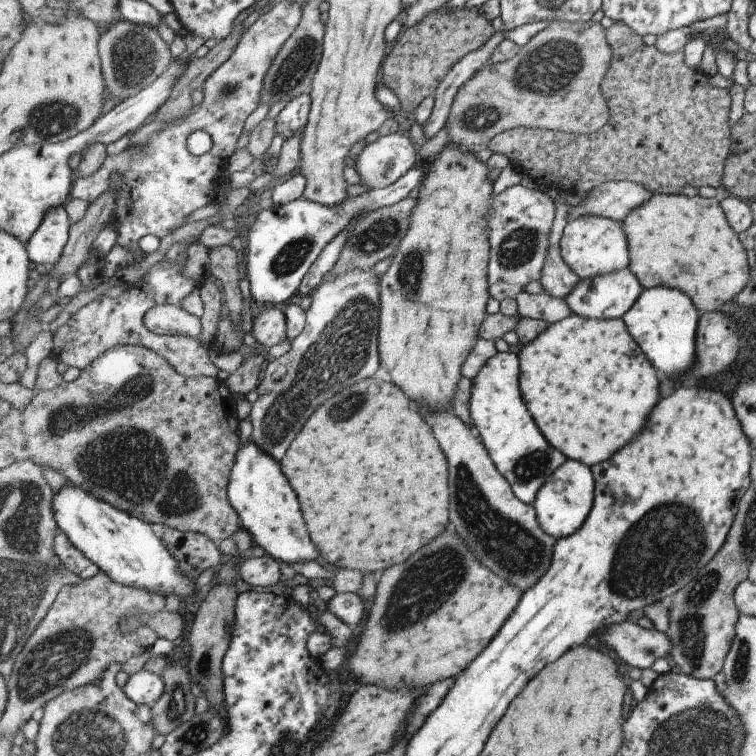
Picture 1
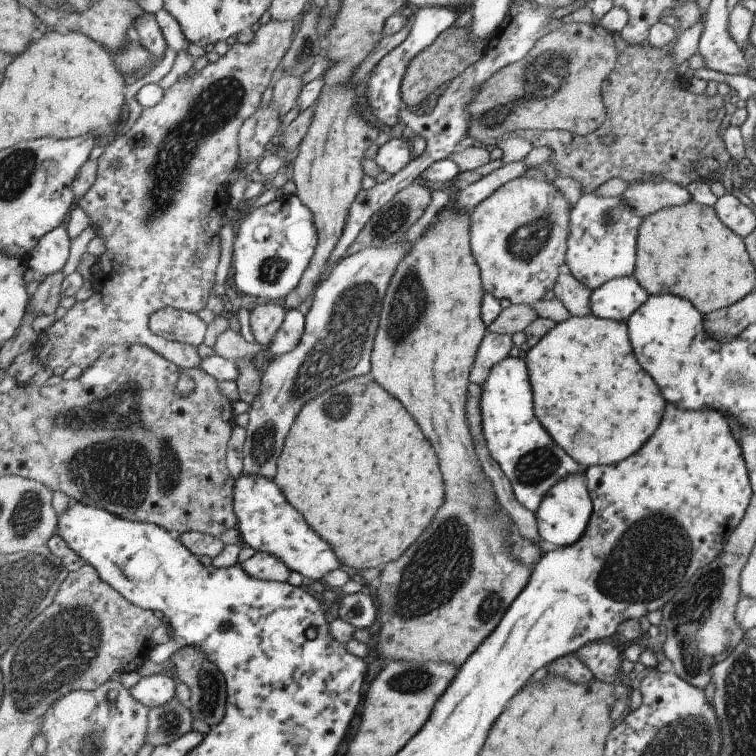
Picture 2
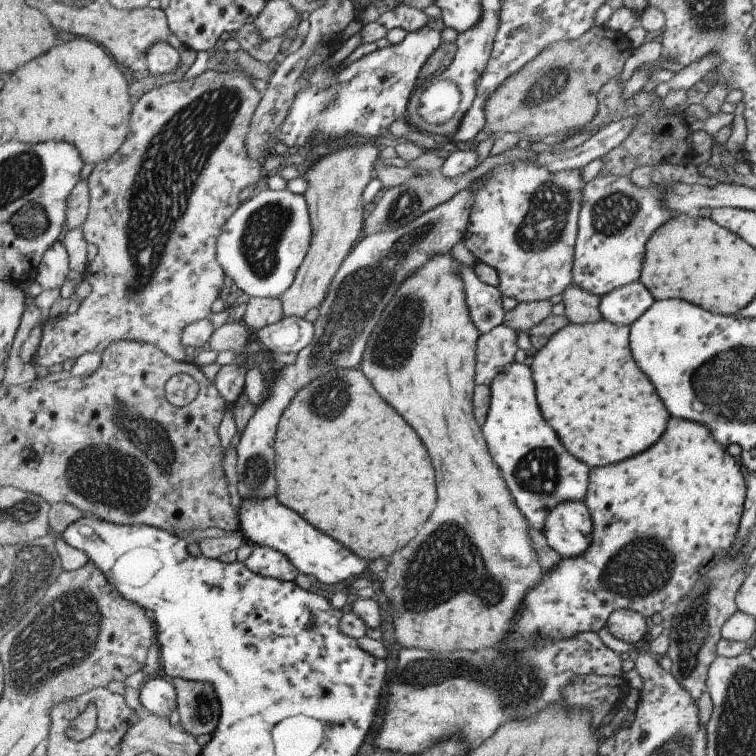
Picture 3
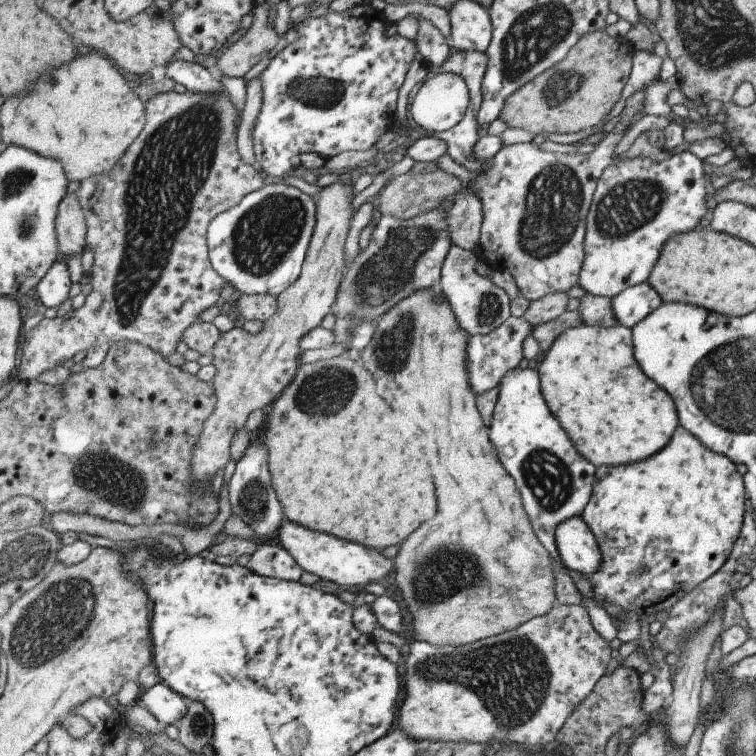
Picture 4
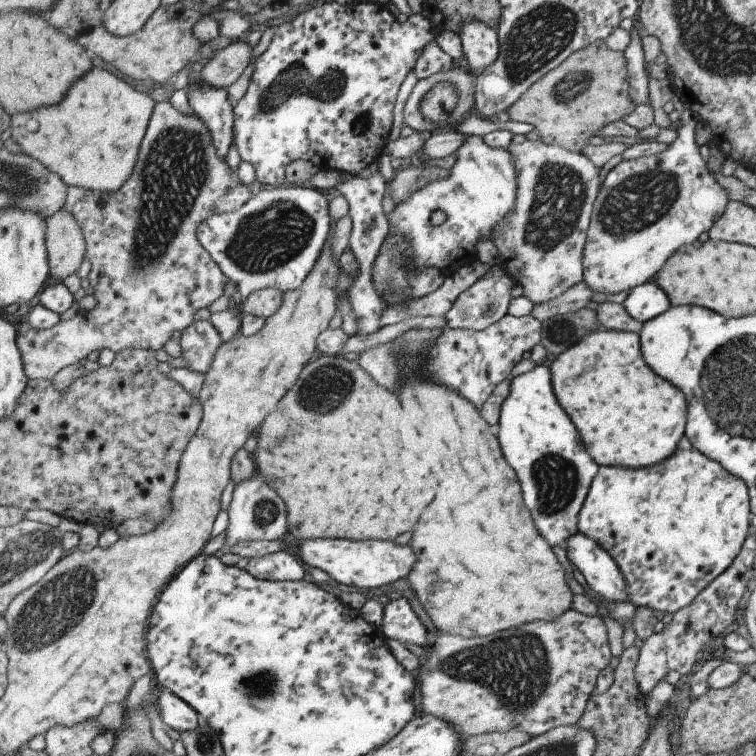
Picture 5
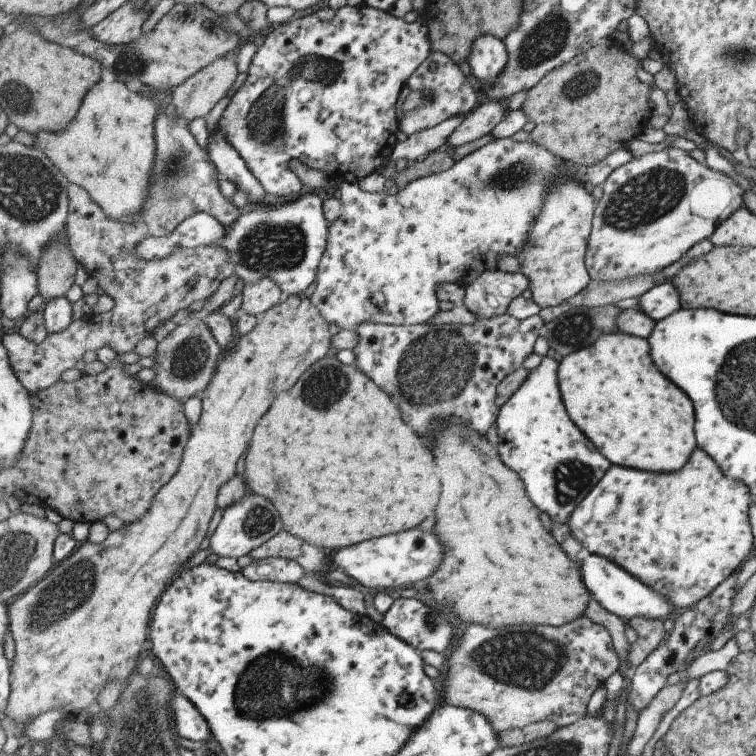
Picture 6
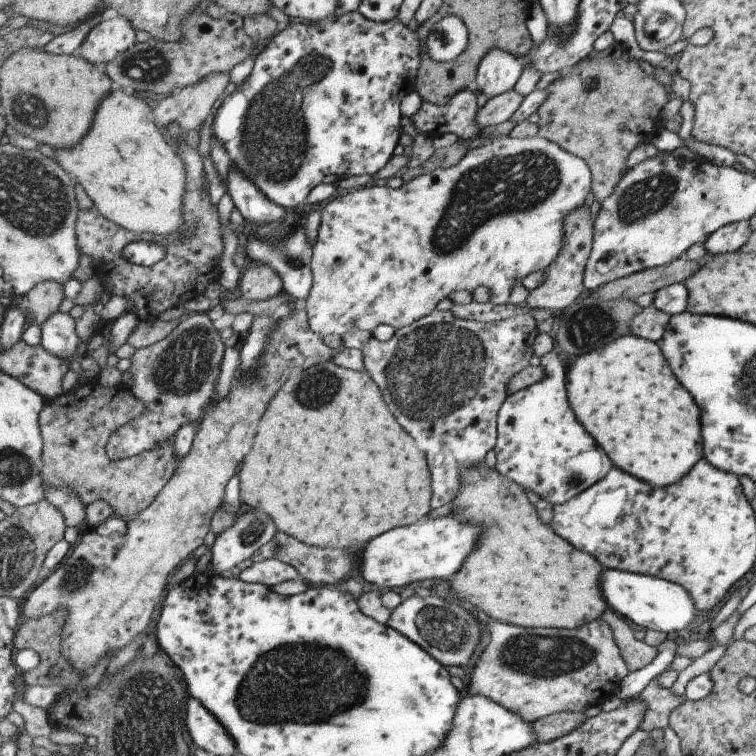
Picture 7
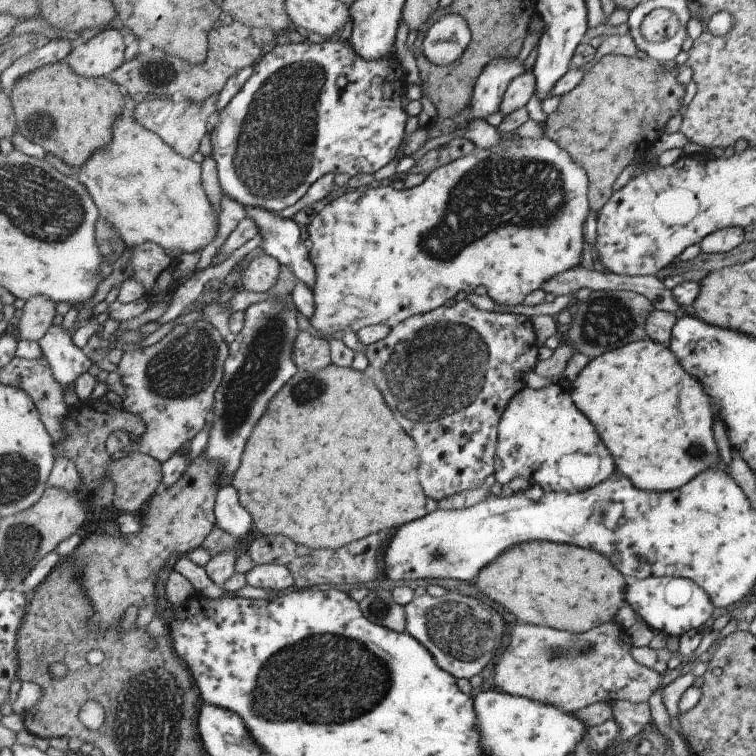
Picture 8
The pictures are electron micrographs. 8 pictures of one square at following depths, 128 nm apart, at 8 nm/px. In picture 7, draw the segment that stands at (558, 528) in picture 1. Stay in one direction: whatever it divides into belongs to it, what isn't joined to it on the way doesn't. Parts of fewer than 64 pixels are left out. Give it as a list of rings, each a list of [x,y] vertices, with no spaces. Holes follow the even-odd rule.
[[[606,568],[600,585],[608,606],[636,628],[682,634],[701,614],[685,588],[665,579]]]

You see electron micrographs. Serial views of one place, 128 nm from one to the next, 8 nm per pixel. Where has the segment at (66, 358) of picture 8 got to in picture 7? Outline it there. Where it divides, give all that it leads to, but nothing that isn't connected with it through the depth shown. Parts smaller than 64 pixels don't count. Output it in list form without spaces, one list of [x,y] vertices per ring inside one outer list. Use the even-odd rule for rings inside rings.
[[[53,313],[41,328],[41,344],[57,356],[70,358],[73,370],[81,368],[78,358],[80,342],[75,318],[69,313]]]

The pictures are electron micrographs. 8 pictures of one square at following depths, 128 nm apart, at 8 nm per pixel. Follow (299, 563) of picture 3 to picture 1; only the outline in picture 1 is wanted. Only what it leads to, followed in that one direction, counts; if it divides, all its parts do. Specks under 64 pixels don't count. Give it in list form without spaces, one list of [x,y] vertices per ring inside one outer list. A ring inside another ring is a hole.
[[[252,439],[238,450],[228,487],[228,498],[240,516],[241,528],[252,534],[255,545],[263,548],[266,554],[291,567],[299,562],[316,562],[321,557],[320,548],[313,541],[303,518],[301,502],[292,483],[281,470],[281,463],[261,450]]]

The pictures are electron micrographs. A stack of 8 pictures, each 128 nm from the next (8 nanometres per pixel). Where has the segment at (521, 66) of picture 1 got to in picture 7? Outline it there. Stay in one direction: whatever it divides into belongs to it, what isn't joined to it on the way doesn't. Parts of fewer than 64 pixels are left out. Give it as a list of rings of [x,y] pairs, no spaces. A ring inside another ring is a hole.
[[[610,48],[593,50],[579,64],[570,66],[566,73],[553,80],[545,88],[547,100],[537,110],[539,134],[554,144],[562,146],[571,154],[584,158],[592,169],[594,181],[592,192],[595,200],[601,204],[614,193],[622,174],[627,170],[627,158],[633,149],[641,143],[651,142],[657,134],[659,110],[667,102],[668,90],[641,70],[634,58],[621,57]]]

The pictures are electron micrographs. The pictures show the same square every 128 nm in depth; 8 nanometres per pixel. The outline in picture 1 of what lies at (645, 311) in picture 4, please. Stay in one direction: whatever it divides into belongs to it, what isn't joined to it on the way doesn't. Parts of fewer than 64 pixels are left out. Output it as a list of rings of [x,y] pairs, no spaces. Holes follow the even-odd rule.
[[[630,268],[619,270],[617,273],[607,274],[597,278],[581,279],[577,288],[566,298],[567,304],[574,314],[593,319],[623,319],[643,293],[639,280]]]

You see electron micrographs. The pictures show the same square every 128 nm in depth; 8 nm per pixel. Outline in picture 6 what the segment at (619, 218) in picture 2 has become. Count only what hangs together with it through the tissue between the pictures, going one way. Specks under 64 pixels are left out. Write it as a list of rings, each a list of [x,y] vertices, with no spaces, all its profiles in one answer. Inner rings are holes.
[[[666,147],[658,152],[650,152],[633,158],[631,162],[616,168],[602,184],[603,196],[597,200],[596,216],[592,228],[592,236],[589,239],[588,253],[586,254],[586,266],[590,277],[593,280],[624,281],[627,277],[639,275],[652,275],[661,271],[665,266],[679,260],[693,244],[697,244],[703,238],[709,238],[715,227],[723,222],[733,211],[736,211],[742,204],[744,191],[724,174],[711,170],[707,165],[695,161],[687,151],[673,147]]]

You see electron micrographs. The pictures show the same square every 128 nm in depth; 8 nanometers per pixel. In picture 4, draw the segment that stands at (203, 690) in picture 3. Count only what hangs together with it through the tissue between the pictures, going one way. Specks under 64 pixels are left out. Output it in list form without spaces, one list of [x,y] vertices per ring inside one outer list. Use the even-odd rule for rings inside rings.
[[[188,700],[188,713],[180,720],[178,729],[176,736],[184,746],[194,753],[200,753],[205,744],[212,744],[216,722],[203,702]]]

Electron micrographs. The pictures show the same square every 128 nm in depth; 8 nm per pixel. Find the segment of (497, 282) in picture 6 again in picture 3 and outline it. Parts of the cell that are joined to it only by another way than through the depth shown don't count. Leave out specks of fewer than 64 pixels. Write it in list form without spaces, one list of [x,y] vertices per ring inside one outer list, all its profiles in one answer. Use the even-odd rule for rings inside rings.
[[[462,263],[459,274],[464,280],[473,322],[482,334],[485,334],[504,324],[507,311],[504,307],[505,297],[496,286],[481,282],[473,270],[474,266]]]

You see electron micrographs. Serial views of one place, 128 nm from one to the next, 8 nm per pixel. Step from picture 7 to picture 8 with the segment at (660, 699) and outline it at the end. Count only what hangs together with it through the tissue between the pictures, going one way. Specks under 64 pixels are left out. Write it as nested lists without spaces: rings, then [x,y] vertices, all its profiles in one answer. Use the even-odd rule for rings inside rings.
[[[630,700],[613,701],[614,719],[622,726],[622,736],[608,747],[610,752],[623,740],[631,740],[639,731],[651,727],[650,706],[648,700],[634,703]]]

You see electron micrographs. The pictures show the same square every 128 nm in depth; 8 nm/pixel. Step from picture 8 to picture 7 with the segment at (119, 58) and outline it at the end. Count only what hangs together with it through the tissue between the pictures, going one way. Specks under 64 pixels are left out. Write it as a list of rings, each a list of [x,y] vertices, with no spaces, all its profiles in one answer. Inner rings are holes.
[[[125,14],[101,21],[84,40],[81,57],[106,68],[106,64],[127,52],[137,42],[136,28]]]

